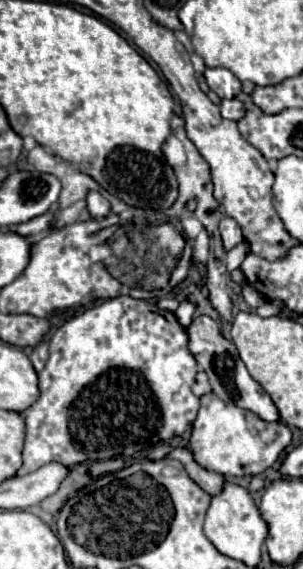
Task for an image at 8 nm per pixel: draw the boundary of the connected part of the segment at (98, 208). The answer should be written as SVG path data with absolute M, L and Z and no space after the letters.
M90 191L86 195L86 203L88 203L88 211L94 219L100 219L100 217L106 217L110 213L110 203L108 199L104 199L98 191Z

